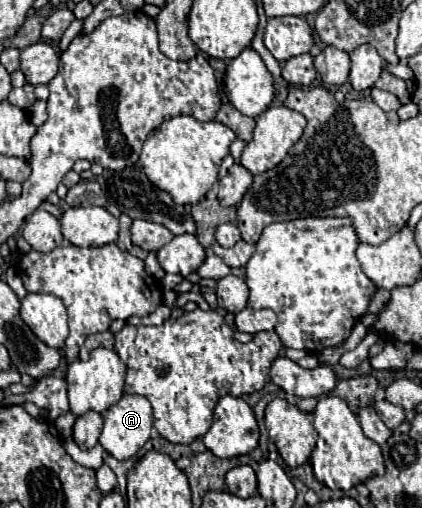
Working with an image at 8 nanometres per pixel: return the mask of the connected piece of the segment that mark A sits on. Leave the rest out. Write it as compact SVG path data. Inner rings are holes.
M122 395L122 399L102 413L104 429L100 445L116 459L130 459L152 433L152 407L140 395Z

